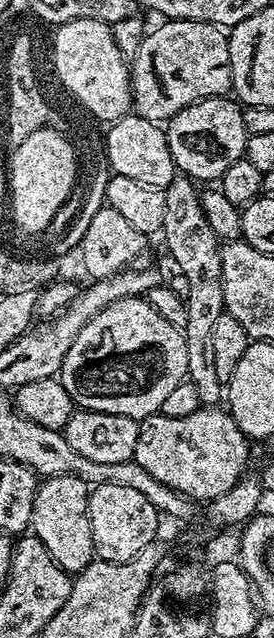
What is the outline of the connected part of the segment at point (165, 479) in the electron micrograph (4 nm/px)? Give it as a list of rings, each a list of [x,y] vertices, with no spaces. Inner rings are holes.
[[[201,408],[190,416],[151,414],[140,422],[136,457],[154,480],[200,504],[207,504],[238,484],[248,466],[250,439],[224,408]]]

